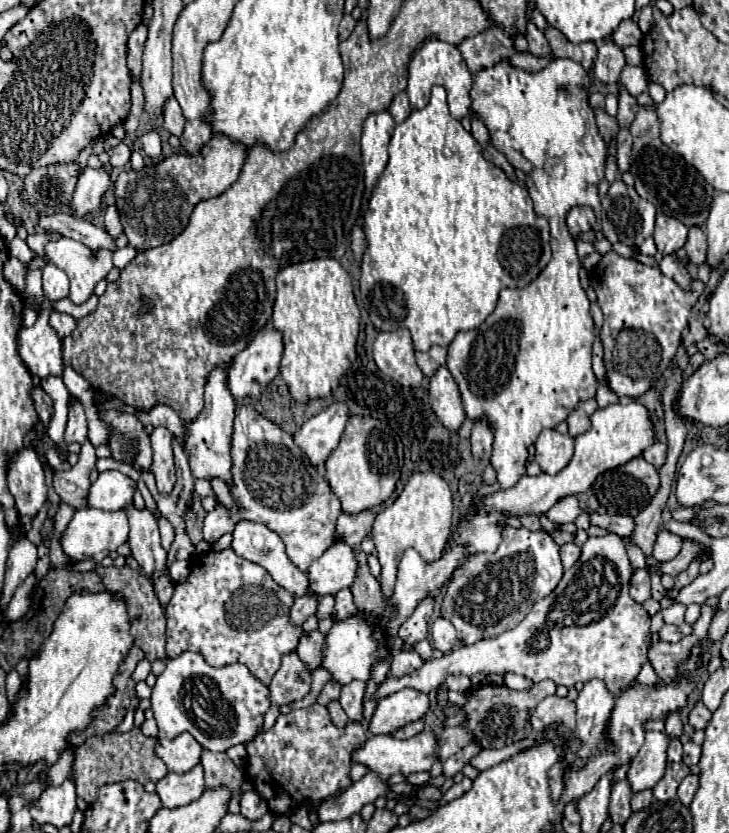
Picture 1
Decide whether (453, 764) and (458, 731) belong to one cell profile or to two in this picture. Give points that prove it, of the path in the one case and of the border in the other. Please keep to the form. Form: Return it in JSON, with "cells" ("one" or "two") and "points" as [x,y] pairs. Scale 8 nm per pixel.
{"cells":"two","points":[[442,763],[445,760],[447,760],[449,756],[453,756],[453,754],[460,752],[463,748],[466,748],[469,744],[472,744],[474,741]]}

